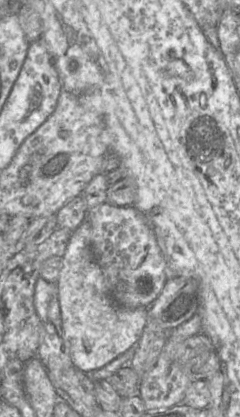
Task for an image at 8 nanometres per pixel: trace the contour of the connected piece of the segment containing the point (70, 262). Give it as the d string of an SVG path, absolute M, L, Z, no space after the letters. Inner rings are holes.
M82 222L72 232L57 280L61 323L73 365L84 373L98 370L135 346L147 323L147 308L125 308L113 299L91 248L91 226Z

